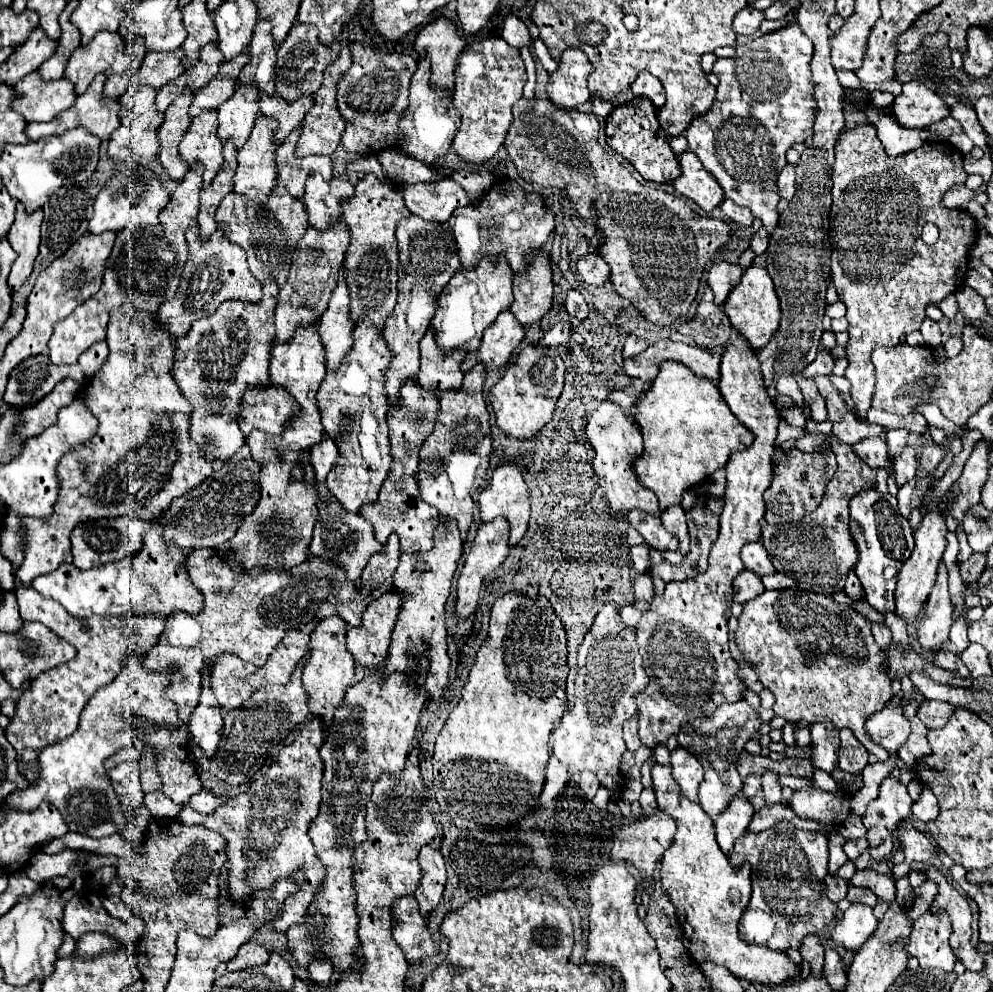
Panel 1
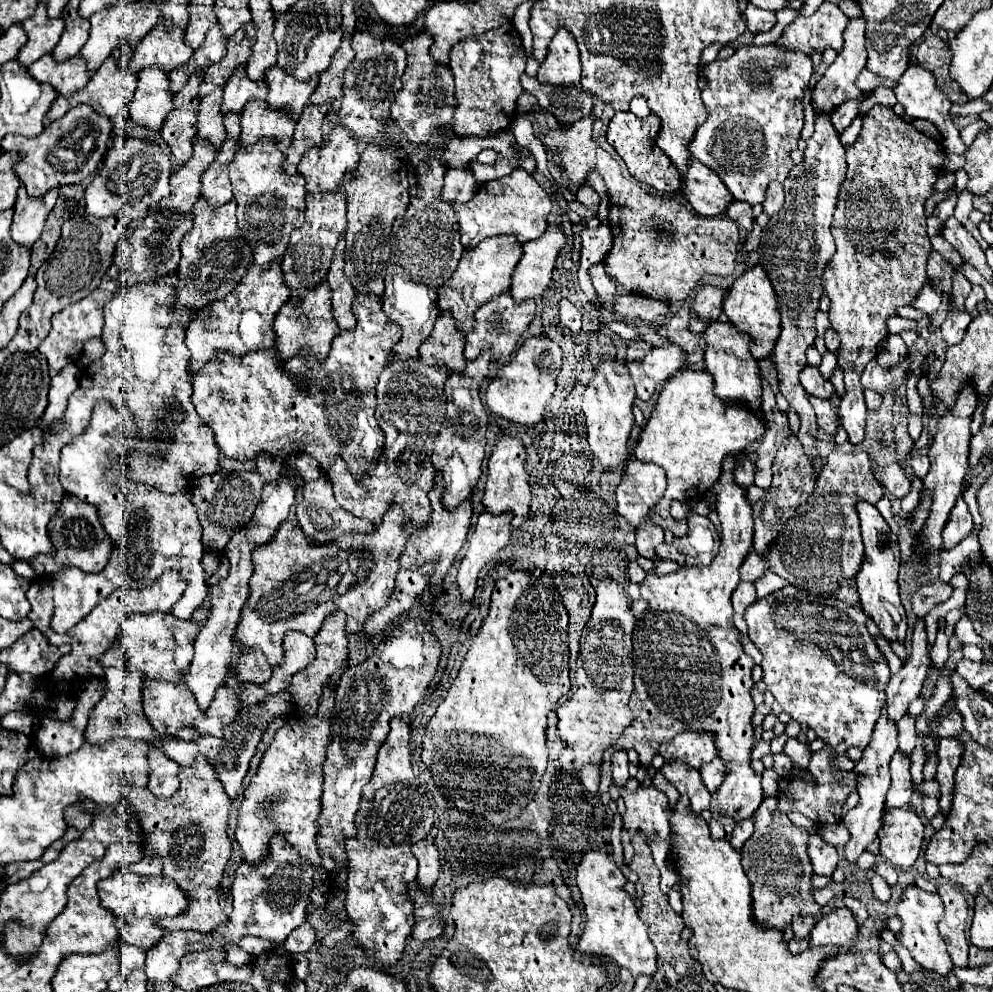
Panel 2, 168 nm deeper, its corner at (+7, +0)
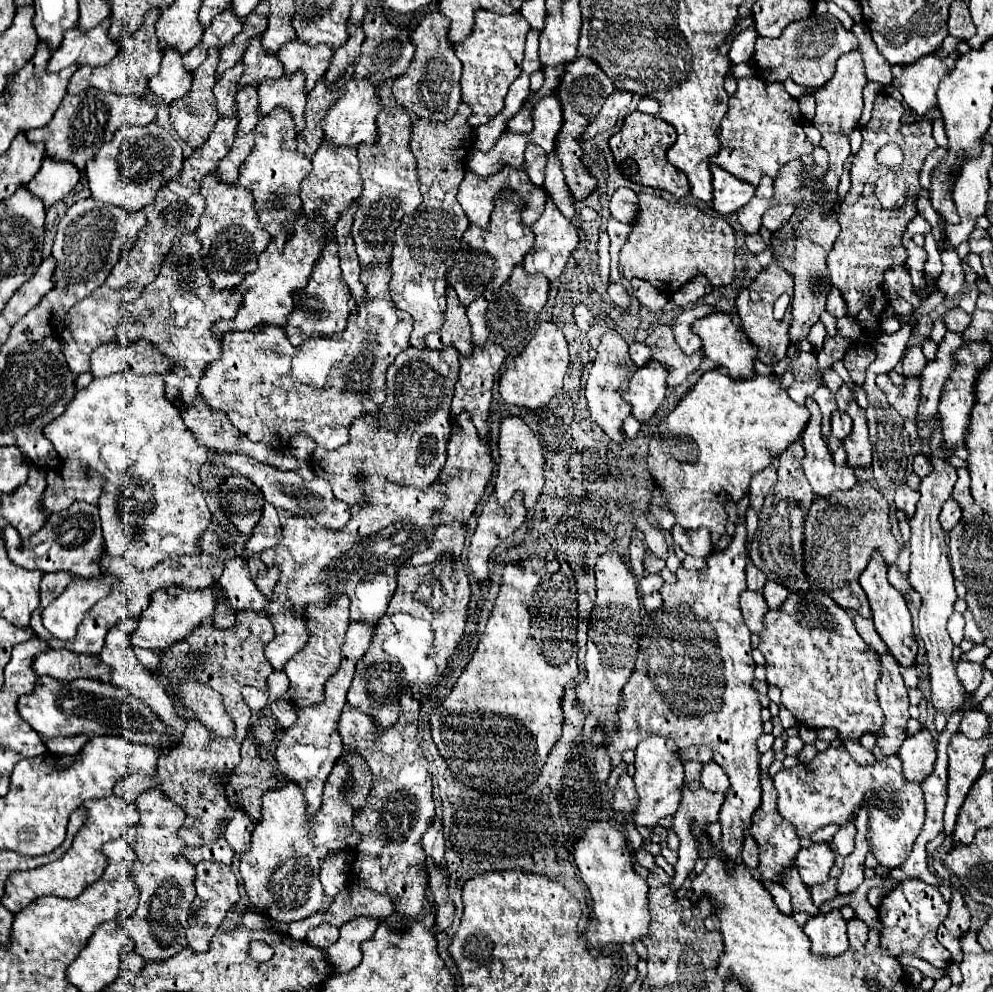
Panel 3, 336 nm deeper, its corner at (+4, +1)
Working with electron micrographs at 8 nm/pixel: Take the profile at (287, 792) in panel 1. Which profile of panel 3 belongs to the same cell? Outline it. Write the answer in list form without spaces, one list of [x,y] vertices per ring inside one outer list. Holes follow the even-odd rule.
[[[351,621],[349,629],[345,634],[345,643],[341,647],[341,667],[339,671],[327,679],[325,683],[325,701],[315,707],[299,707],[297,709],[297,721],[293,727],[285,731],[285,735],[277,741],[275,747],[275,761],[277,761],[277,771],[287,783],[295,783],[297,787],[303,789],[307,797],[307,815],[315,815],[321,807],[321,797],[323,797],[323,785],[335,767],[337,759],[343,755],[343,741],[337,731],[337,723],[341,717],[341,711],[345,707],[345,697],[347,689],[351,685],[353,673],[355,673],[355,663],[361,659],[371,643],[373,637],[373,625],[371,623],[359,623]]]

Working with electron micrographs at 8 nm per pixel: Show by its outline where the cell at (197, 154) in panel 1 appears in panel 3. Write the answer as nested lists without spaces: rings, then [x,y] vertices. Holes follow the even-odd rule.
[[[239,61],[235,67],[227,69],[213,87],[213,95],[217,101],[215,107],[221,117],[235,117],[235,95],[237,95],[237,83],[239,83],[241,71],[243,71],[243,65]]]

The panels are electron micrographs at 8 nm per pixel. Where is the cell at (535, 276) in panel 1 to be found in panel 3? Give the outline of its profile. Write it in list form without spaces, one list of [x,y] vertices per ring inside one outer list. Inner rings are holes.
[[[551,199],[547,201],[547,207],[545,207],[543,215],[539,217],[539,221],[537,221],[531,229],[533,229],[533,233],[535,233],[535,247],[533,247],[531,253],[527,253],[527,257],[523,259],[523,269],[525,269],[525,273],[529,273],[529,275],[543,275],[543,277],[547,277],[549,281],[555,281],[555,279],[561,275],[567,259],[571,257],[571,253],[575,251],[575,247],[577,247],[577,243],[579,243],[577,229],[575,229],[575,225],[571,223],[571,219],[567,219],[567,217],[555,207],[555,203],[553,203]]]

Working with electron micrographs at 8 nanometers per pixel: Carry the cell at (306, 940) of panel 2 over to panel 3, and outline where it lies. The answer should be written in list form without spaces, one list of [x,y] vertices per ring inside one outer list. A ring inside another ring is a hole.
[[[321,923],[321,925],[313,927],[313,929],[309,929],[305,941],[307,941],[309,945],[315,945],[315,947],[319,947],[319,949],[325,949],[327,945],[335,943],[337,937],[339,937],[339,929],[337,929],[337,927],[333,927],[331,923]]]

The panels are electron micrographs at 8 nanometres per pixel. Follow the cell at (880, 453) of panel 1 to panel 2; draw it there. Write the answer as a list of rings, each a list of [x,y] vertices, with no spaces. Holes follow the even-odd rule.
[[[890,464],[884,470],[878,470],[876,478],[884,484],[884,488],[886,488],[888,494],[892,494],[892,496],[896,496],[900,500],[904,496],[908,496],[910,490],[912,490],[910,478],[904,474],[904,470],[898,464]]]

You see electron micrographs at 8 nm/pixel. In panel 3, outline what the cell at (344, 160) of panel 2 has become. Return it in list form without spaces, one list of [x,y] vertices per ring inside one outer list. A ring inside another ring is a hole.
[[[351,79],[339,101],[329,109],[323,121],[323,141],[331,147],[359,147],[361,143],[375,141],[375,117],[379,113],[379,99],[375,87],[367,81]]]

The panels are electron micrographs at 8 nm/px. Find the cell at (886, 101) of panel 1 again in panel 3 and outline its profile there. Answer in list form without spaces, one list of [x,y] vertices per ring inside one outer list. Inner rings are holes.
[[[823,133],[823,139],[821,139],[821,147],[829,153],[829,171],[825,173],[825,187],[829,189],[829,203],[835,199],[835,191],[837,191],[837,183],[839,183],[839,177],[841,177],[841,171],[843,171],[843,163],[845,159],[849,157],[851,153],[851,147],[849,147],[849,137],[845,135],[831,135],[831,133]]]

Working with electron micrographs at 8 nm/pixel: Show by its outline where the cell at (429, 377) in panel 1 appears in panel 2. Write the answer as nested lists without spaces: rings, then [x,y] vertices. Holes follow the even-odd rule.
[[[442,314],[428,336],[420,346],[420,360],[426,364],[440,364],[450,370],[462,370],[466,366],[464,358],[464,334],[456,330],[452,314]]]

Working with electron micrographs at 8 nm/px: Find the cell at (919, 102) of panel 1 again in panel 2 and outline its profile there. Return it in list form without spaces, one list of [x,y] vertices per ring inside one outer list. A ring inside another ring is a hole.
[[[910,64],[906,68],[906,72],[902,74],[902,78],[898,80],[898,84],[894,86],[894,94],[896,94],[898,102],[904,106],[908,118],[930,120],[942,132],[943,146],[946,153],[960,154],[962,156],[966,152],[967,147],[960,138],[960,130],[957,126],[954,126],[954,121],[948,116],[948,110],[950,110],[952,102],[940,88],[936,88],[936,78],[934,78],[934,74],[930,70],[926,70],[922,66],[916,66],[916,64]]]

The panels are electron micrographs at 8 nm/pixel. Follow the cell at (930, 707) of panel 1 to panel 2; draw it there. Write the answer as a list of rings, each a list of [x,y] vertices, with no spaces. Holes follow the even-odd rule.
[[[952,710],[948,716],[944,716],[944,718],[934,718],[932,722],[930,722],[930,728],[934,730],[934,732],[938,732],[942,738],[946,738],[946,736],[958,736],[958,734],[962,734],[964,732],[964,726],[962,726],[962,714],[958,712],[958,710]]]

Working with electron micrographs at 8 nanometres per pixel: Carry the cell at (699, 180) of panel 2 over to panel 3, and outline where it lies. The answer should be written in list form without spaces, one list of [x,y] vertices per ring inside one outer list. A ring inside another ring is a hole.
[[[711,165],[711,177],[713,177],[713,209],[719,215],[735,213],[755,195],[753,185],[739,181],[737,177],[719,169],[717,165]]]

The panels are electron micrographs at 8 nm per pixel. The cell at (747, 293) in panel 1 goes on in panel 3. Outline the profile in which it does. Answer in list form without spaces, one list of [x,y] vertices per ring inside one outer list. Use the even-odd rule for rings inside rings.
[[[771,263],[769,267],[765,267],[753,281],[749,287],[743,287],[735,299],[735,307],[737,307],[737,315],[741,319],[741,327],[745,331],[745,335],[759,347],[757,359],[761,363],[767,365],[775,365],[777,361],[781,361],[787,353],[789,347],[789,337],[787,337],[787,329],[789,329],[789,321],[777,321],[773,317],[773,303],[783,295],[783,293],[793,293],[793,281],[791,275],[785,269],[779,269],[779,265]]]

